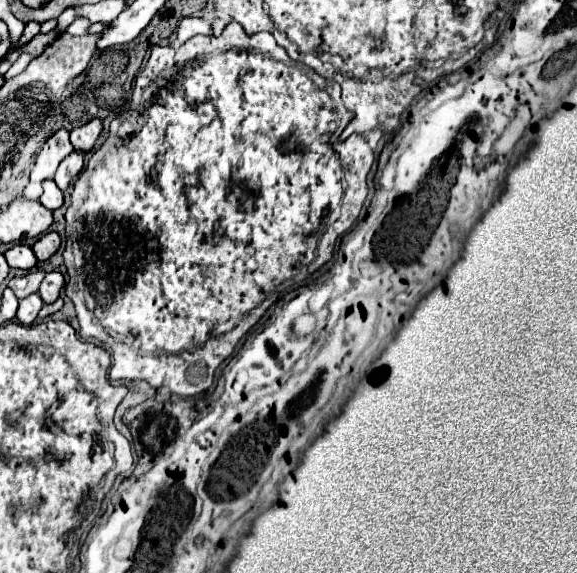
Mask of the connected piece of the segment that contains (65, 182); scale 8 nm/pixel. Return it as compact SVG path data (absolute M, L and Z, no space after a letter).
M71 152L61 164L59 164L59 168L57 168L57 172L55 172L55 176L53 176L53 182L61 188L61 190L67 190L69 188L69 184L71 184L71 180L81 172L81 168L83 168L83 162L85 162L85 152Z

